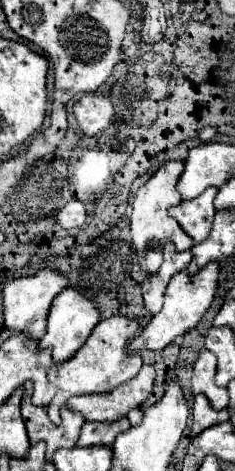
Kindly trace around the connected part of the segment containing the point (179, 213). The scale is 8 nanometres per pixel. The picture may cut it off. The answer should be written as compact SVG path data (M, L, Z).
M210 187L202 195L190 201L180 201L170 209L170 215L180 223L184 233L192 237L194 243L202 243L212 229L212 219L214 219L214 197L218 189Z

